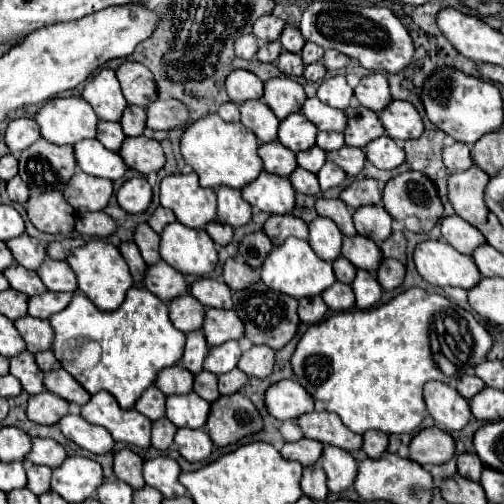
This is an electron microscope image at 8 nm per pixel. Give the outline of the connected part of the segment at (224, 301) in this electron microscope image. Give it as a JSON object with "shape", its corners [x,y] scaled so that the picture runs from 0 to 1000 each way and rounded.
{"shape":[[[395,552],[375,575],[407,611],[458,611],[458,575],[446,560],[423,552]]]}

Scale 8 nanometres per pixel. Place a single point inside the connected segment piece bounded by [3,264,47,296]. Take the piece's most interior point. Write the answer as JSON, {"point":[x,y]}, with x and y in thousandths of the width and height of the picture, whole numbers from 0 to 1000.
{"point":[38,552]}

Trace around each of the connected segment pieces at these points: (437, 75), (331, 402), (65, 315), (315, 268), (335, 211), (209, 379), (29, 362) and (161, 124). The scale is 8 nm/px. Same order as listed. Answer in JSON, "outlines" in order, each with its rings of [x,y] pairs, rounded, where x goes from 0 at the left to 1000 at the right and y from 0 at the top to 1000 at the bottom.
{"outlines":[[[[875,131],[863,143],[855,143],[839,167],[835,202],[847,234],[871,258],[923,286],[946,282],[958,266],[990,258],[998,246],[998,202],[982,167],[958,163],[907,135]]],[[[812,571],[788,583],[780,595],[736,615],[665,619],[649,635],[637,635],[633,643],[621,643],[605,655],[573,714],[581,742],[625,794],[645,802],[649,817],[673,821],[692,853],[708,861],[728,853],[756,853],[764,861],[815,861],[831,849],[843,817],[839,762],[851,754],[895,754],[879,746],[863,722],[851,679],[851,651],[863,627],[887,615],[907,611],[875,583],[847,583],[839,571]]],[[[264,567],[252,579],[248,599],[232,615],[204,619],[192,607],[185,607],[185,599],[165,579],[153,575],[145,583],[145,595],[137,599],[137,607],[129,615],[113,619],[109,627],[97,627],[97,639],[101,639],[105,659],[109,659],[101,694],[113,706],[113,714],[121,718],[121,726],[177,782],[192,782],[200,774],[212,774],[232,790],[240,810],[264,810],[264,802],[272,798],[280,778],[288,778],[288,770],[296,770],[308,758],[315,734],[323,734],[331,726],[347,726],[359,710],[359,698],[367,687],[367,663],[339,643],[331,611],[335,611],[331,599],[315,595],[296,575]]],[[[569,472],[554,492],[542,492],[534,508],[526,512],[526,524],[518,528],[518,556],[530,571],[573,583],[581,591],[605,591],[637,583],[645,571],[653,571],[665,560],[665,544],[653,520],[637,516],[609,476],[593,472]]],[[[629,393],[625,417],[629,417],[633,429],[653,429],[685,468],[704,468],[708,464],[704,448],[700,448],[700,437],[696,437],[696,417],[673,393],[669,397]]],[[[399,734],[395,742],[387,742],[387,762],[383,774],[411,798],[423,798],[435,790],[435,774],[431,774],[431,746],[423,738]]],[[[46,694],[42,702],[26,706],[18,714],[18,738],[42,758],[46,774],[54,782],[77,782],[85,774],[85,742],[81,734],[73,730],[73,722],[65,722],[65,702]]],[[[308,198],[292,214],[292,250],[300,258],[339,258],[363,254],[375,238],[371,214],[351,198]]]]}

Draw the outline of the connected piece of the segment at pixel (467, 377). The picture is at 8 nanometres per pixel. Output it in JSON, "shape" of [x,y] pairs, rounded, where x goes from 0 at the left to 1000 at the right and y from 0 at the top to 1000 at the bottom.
{"shape":[[[919,742],[903,754],[903,770],[919,790],[931,794],[946,778],[954,778],[962,770],[962,762],[954,762],[954,754],[946,754],[946,746],[938,746],[938,742]]]}

